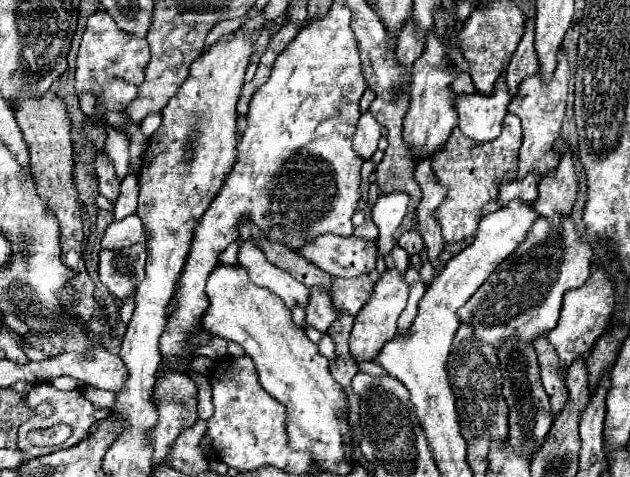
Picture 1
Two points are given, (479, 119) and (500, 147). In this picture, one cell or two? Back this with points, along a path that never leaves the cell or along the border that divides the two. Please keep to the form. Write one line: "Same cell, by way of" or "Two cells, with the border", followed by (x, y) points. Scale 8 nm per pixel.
Two cells, with the border (457, 127), (463, 134), (467, 135), (467, 138), (471, 138), (475, 142), (490, 142), (501, 135), (504, 119), (508, 112)

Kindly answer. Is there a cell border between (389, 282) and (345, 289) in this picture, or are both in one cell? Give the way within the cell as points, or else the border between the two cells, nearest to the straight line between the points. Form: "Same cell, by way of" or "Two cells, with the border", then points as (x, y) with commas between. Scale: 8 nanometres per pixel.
Two cells, with the border (354, 317), (369, 301), (374, 290), (374, 284)

